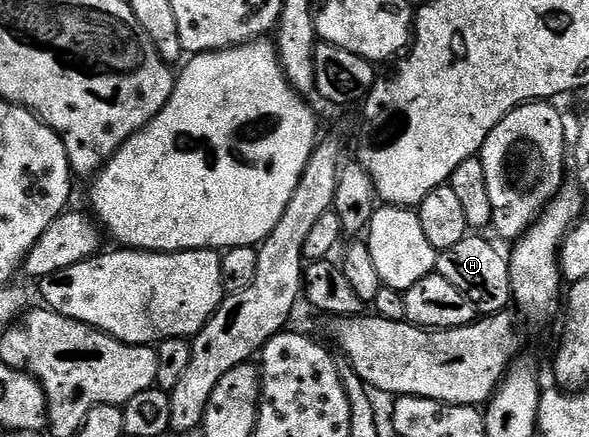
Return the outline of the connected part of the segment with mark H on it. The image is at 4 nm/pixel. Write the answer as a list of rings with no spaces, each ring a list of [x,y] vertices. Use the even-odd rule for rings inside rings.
[[[473,234],[436,257],[436,273],[445,276],[480,315],[502,313],[511,302],[510,267],[506,257],[483,236]]]

